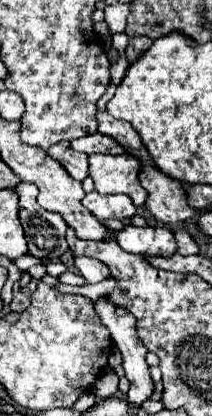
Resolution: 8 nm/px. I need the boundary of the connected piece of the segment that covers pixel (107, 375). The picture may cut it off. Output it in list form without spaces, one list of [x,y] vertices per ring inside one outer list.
[[[113,370],[99,374],[95,384],[93,384],[93,394],[97,396],[97,400],[105,400],[109,396],[115,396],[117,394],[117,382],[119,382],[119,378]]]

